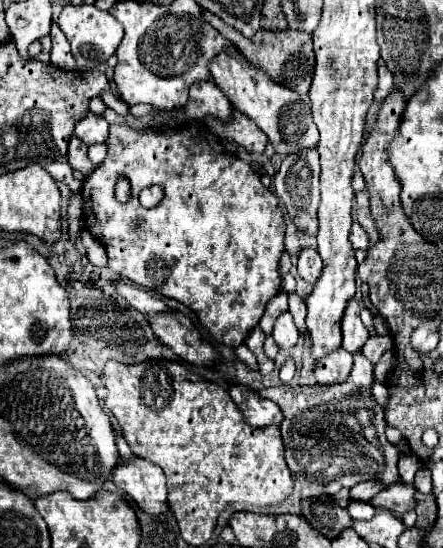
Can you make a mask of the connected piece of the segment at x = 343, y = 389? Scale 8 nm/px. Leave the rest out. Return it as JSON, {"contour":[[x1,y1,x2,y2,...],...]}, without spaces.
{"contour":[[359,351,347,383,323,387,289,387,253,389,259,397,271,399,283,411,281,435,285,443,285,461,291,473,315,483,337,481,343,487,353,487,361,481,379,481,385,487,397,483,399,451,385,437,385,413,373,399,373,365]]}

